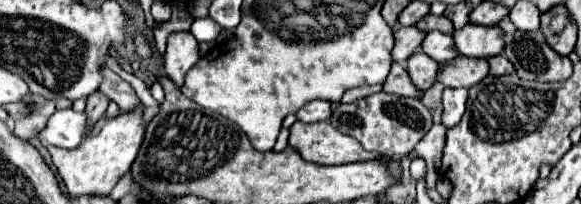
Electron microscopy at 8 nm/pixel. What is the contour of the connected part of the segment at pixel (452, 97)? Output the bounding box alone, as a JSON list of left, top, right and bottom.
[442,89,468,129]

